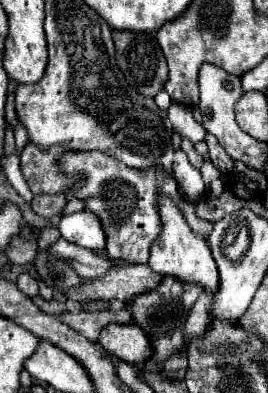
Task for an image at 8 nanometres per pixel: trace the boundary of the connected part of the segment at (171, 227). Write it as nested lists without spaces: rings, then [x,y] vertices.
[[[160,194],[156,200],[156,208],[162,220],[162,232],[160,236],[152,242],[150,248],[150,268],[154,272],[160,272],[164,276],[174,276],[182,282],[198,282],[204,286],[206,292],[212,292],[218,284],[218,268],[214,264],[212,252],[208,248],[208,242],[202,236],[196,236],[196,232],[192,232],[188,228],[188,222],[184,220],[184,214],[180,212],[180,206],[170,198]]]

